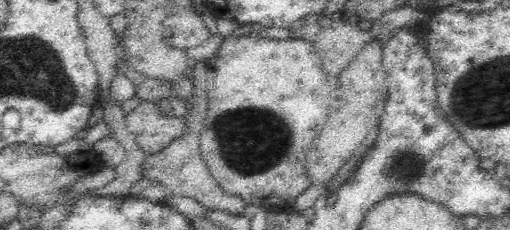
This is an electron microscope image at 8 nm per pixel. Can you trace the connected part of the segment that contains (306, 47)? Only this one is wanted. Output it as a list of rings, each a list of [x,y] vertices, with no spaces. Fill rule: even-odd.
[[[236,34],[223,39],[218,50],[203,59],[209,109],[199,137],[201,155],[224,191],[242,197],[247,204],[259,203],[269,196],[291,202],[311,187],[311,180],[305,174],[303,147],[319,135],[329,111],[327,77],[311,45],[304,39],[281,41]]]

